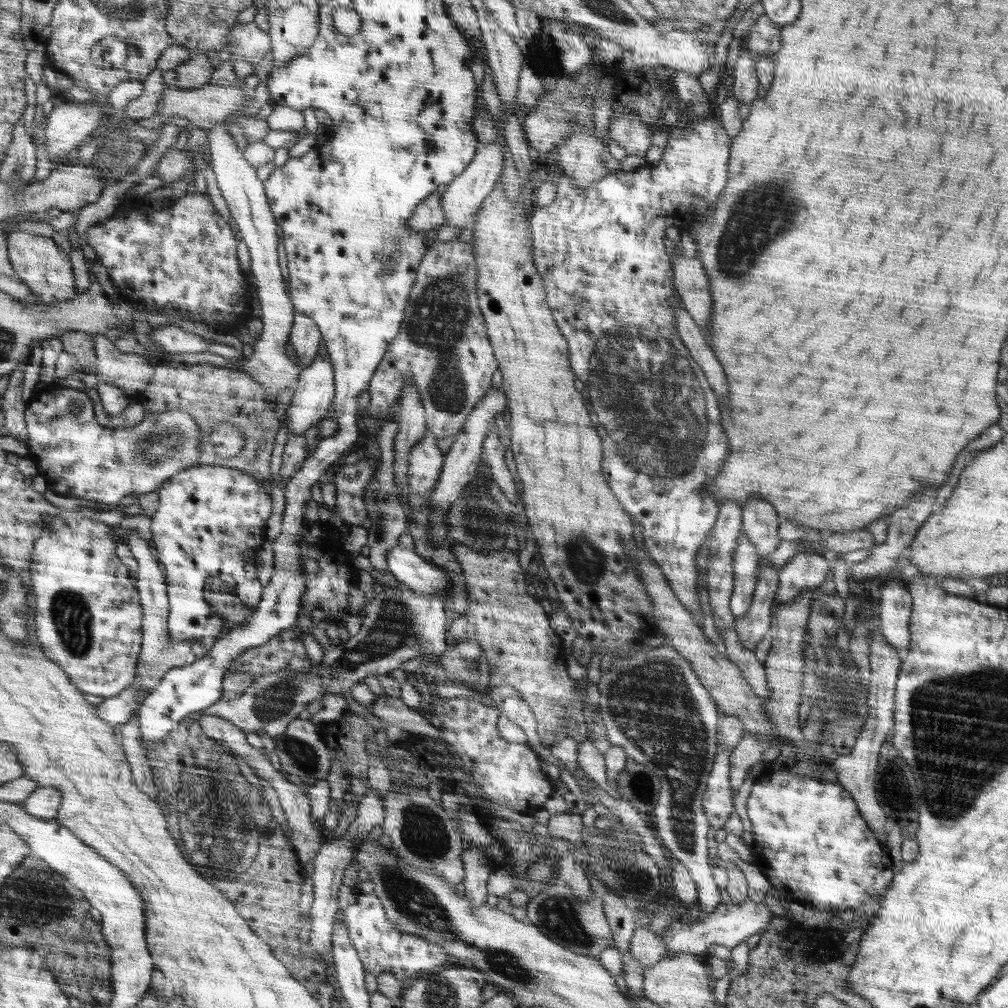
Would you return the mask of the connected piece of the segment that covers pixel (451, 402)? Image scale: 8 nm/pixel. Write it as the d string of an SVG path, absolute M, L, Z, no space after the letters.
M459 239L443 243L435 241L432 254L423 259L424 266L419 266L420 282L416 282L416 290L411 290L412 306L408 306L408 318L404 318L398 336L378 364L368 387L370 401L367 417L381 422L386 420L390 416L390 408L400 402L407 380L413 380L411 384L418 389L425 408L425 427L436 438L448 438L458 435L458 428L462 428L468 412L489 392L492 374L498 364L479 306L479 294L476 294L480 270L475 248Z

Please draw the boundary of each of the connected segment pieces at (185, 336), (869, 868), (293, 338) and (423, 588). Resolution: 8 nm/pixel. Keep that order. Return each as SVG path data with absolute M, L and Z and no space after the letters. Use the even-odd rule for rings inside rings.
M174 325L160 326L153 329L153 342L159 348L171 353L206 352L212 346L210 340L194 333L184 332L182 328Z
M786 768L767 770L752 786L747 800L747 813L754 833L750 846L752 863L790 901L822 911L858 909L871 898L880 896L882 900L895 878L887 849L880 844L867 822L862 820L851 794L838 782L832 784L824 778L813 780L811 777L790 774Z
M295 311L289 334L289 343L296 350L301 369L310 366L317 357L321 340L321 332L314 320L310 316Z
M397 544L387 554L387 570L394 578L418 594L434 596L447 592L451 576L438 565L418 555L413 548Z

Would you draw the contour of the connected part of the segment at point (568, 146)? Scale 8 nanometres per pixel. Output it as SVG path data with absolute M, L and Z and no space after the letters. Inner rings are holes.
M579 124L571 125L571 138L556 150L562 174L570 177L576 187L588 189L592 182L621 170L621 162L610 154L602 137L583 130Z

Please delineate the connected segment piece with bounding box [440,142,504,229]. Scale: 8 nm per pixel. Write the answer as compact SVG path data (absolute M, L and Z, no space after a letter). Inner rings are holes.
M498 142L486 143L481 147L475 161L472 161L450 185L440 191L442 208L446 217L444 225L462 229L473 224L471 216L481 208L484 199L494 190L494 185L503 172L503 164L504 151Z

